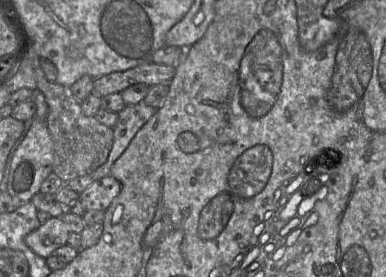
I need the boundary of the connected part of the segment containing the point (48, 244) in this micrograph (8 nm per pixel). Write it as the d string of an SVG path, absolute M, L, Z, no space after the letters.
M51 216L36 230L28 233L24 242L34 253L47 258L57 248L67 244L70 233L68 225L60 217Z

